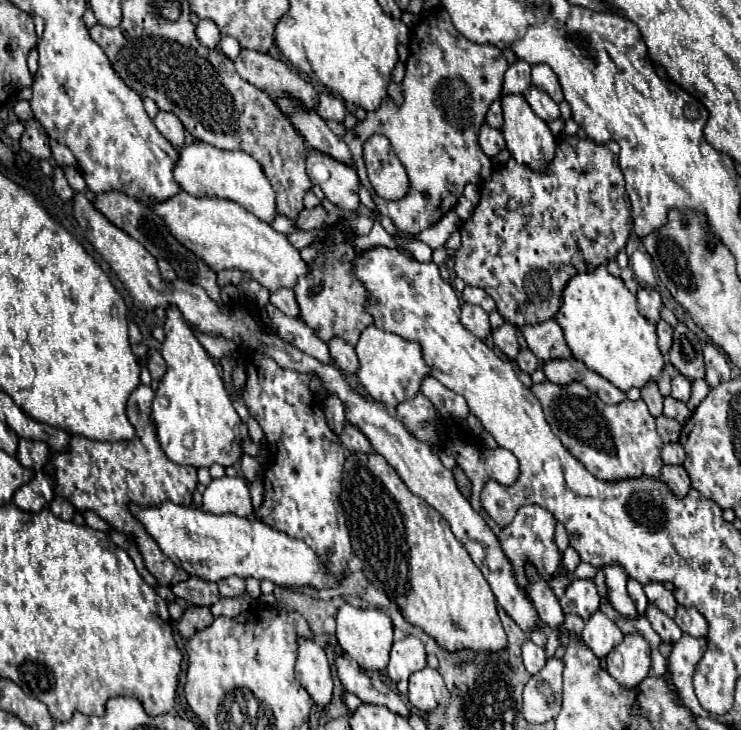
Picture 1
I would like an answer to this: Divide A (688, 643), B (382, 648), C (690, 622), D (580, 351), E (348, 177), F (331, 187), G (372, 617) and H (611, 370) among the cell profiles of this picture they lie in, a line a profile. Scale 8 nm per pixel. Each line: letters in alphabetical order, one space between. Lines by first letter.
A
B G
C
D H
E F

